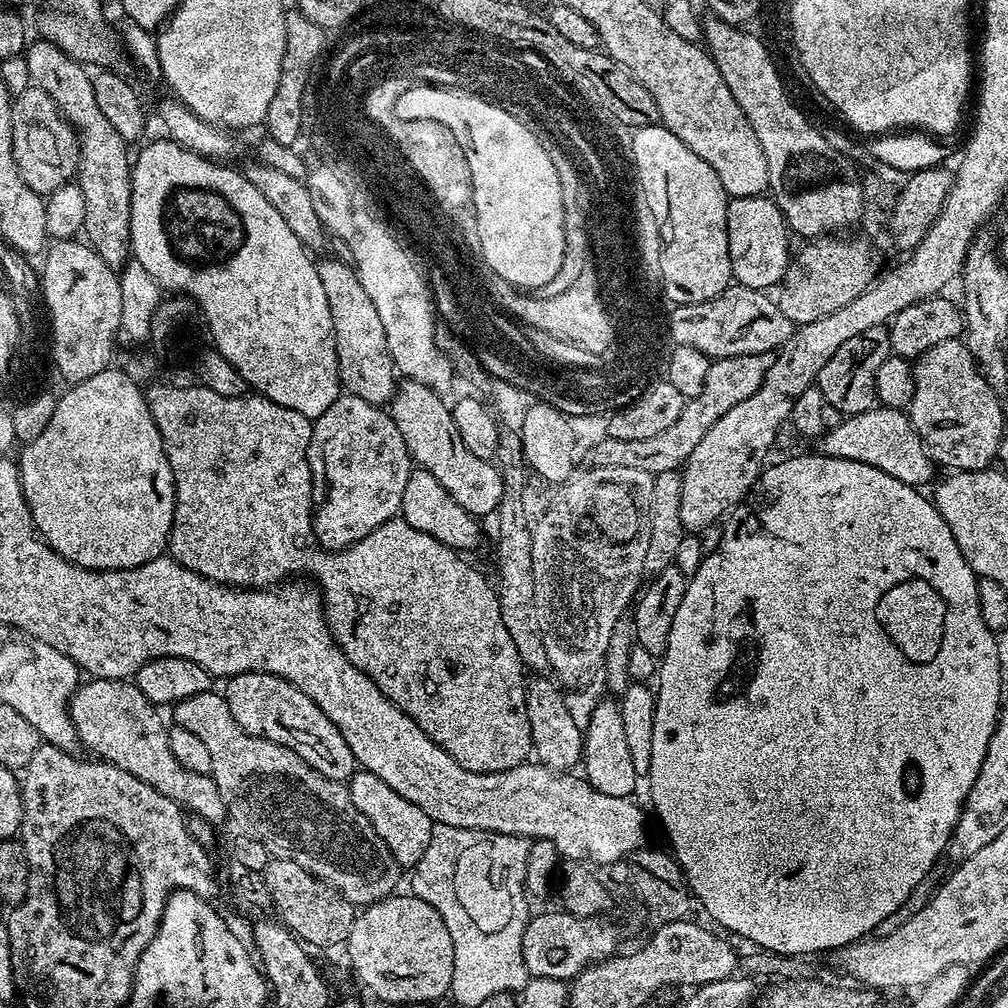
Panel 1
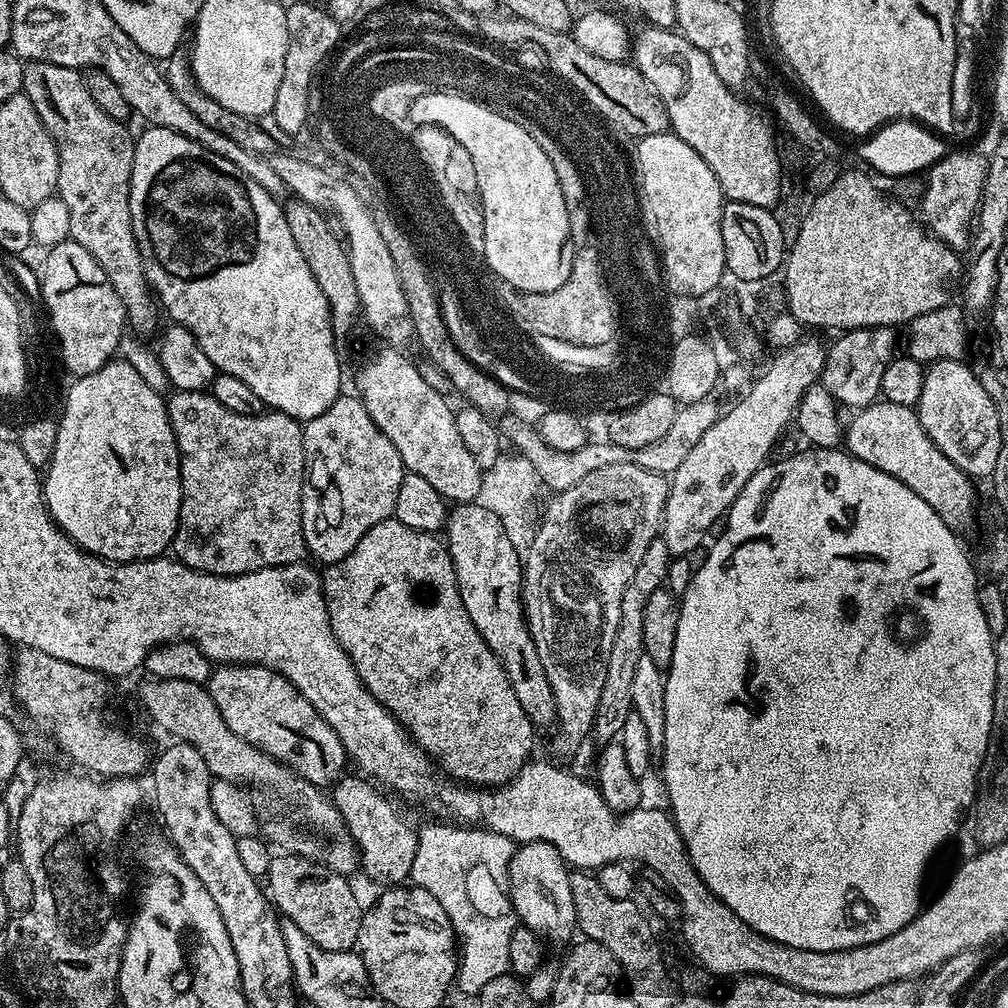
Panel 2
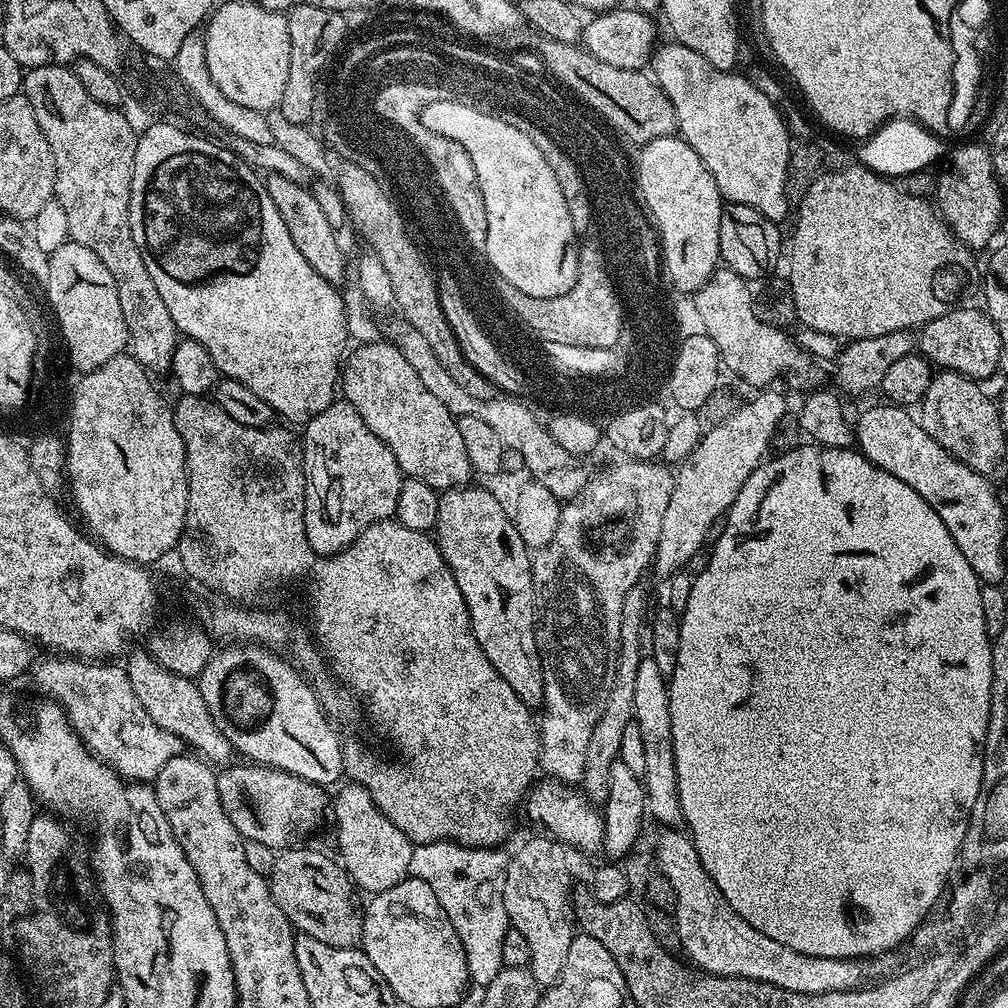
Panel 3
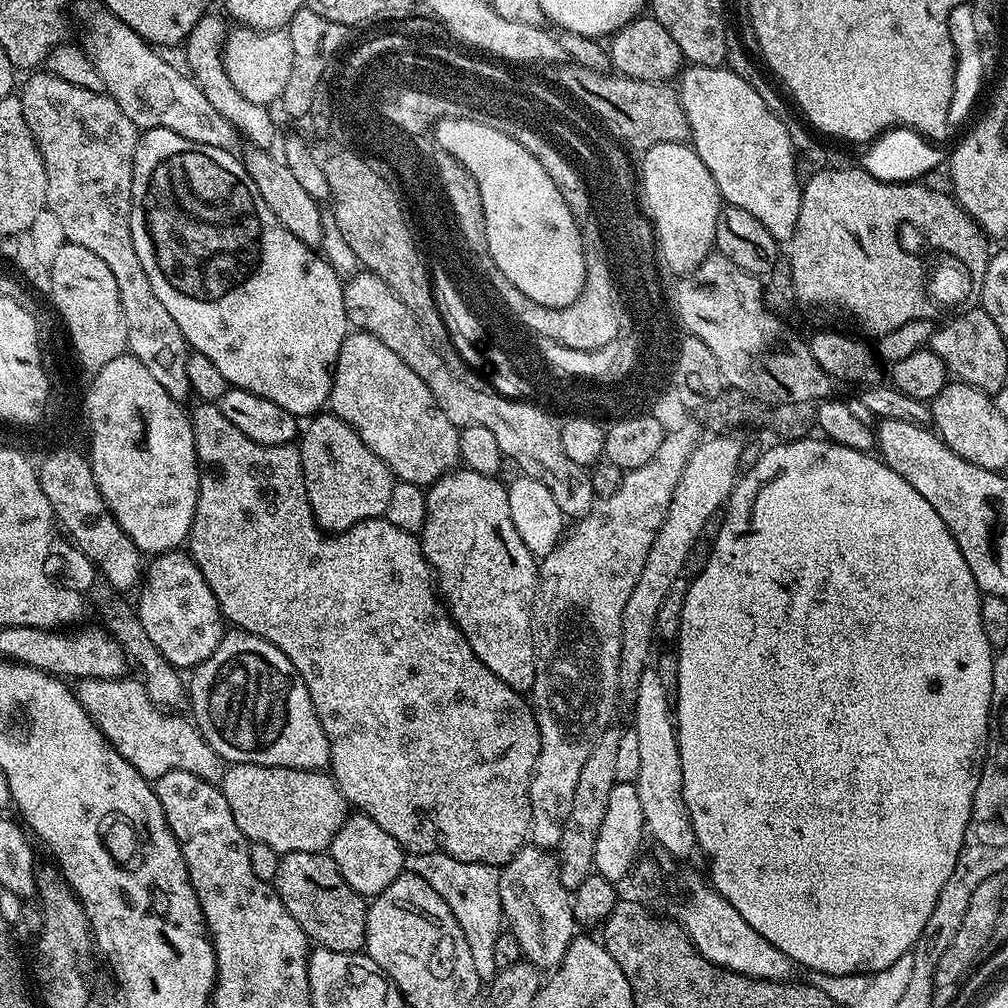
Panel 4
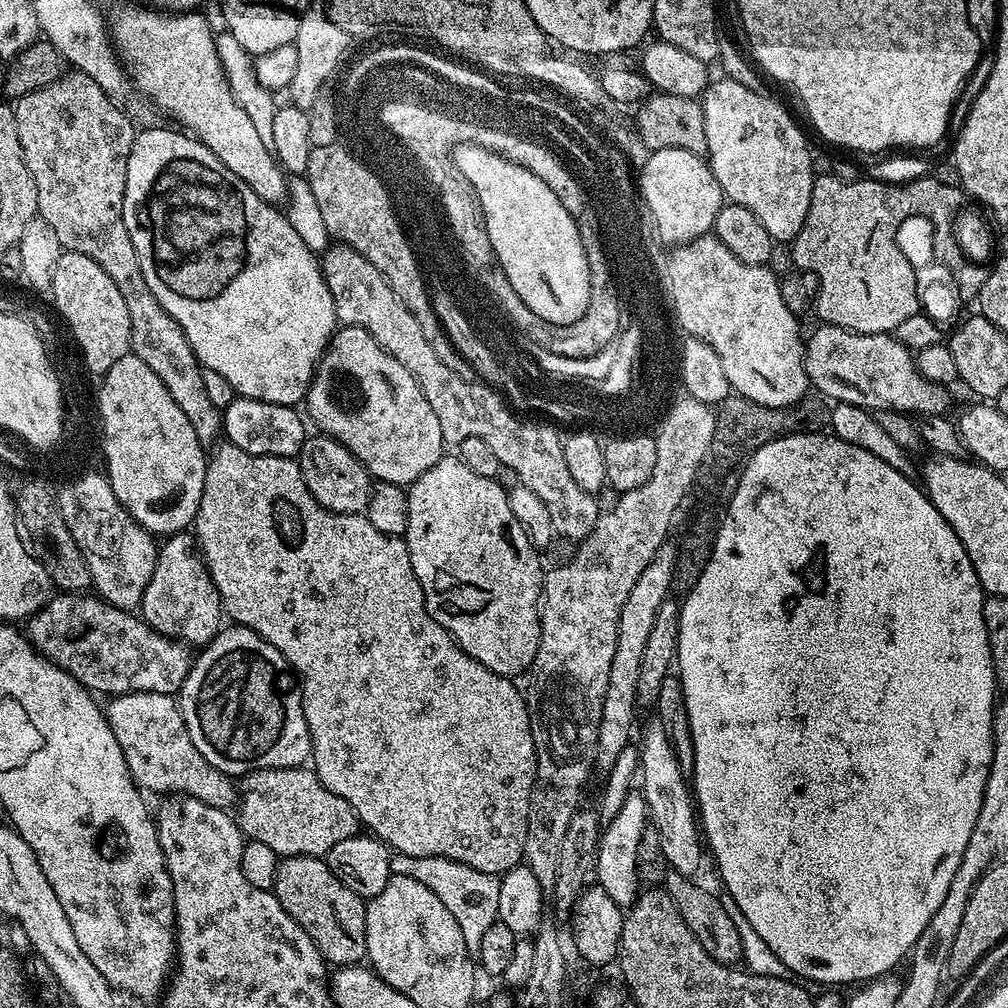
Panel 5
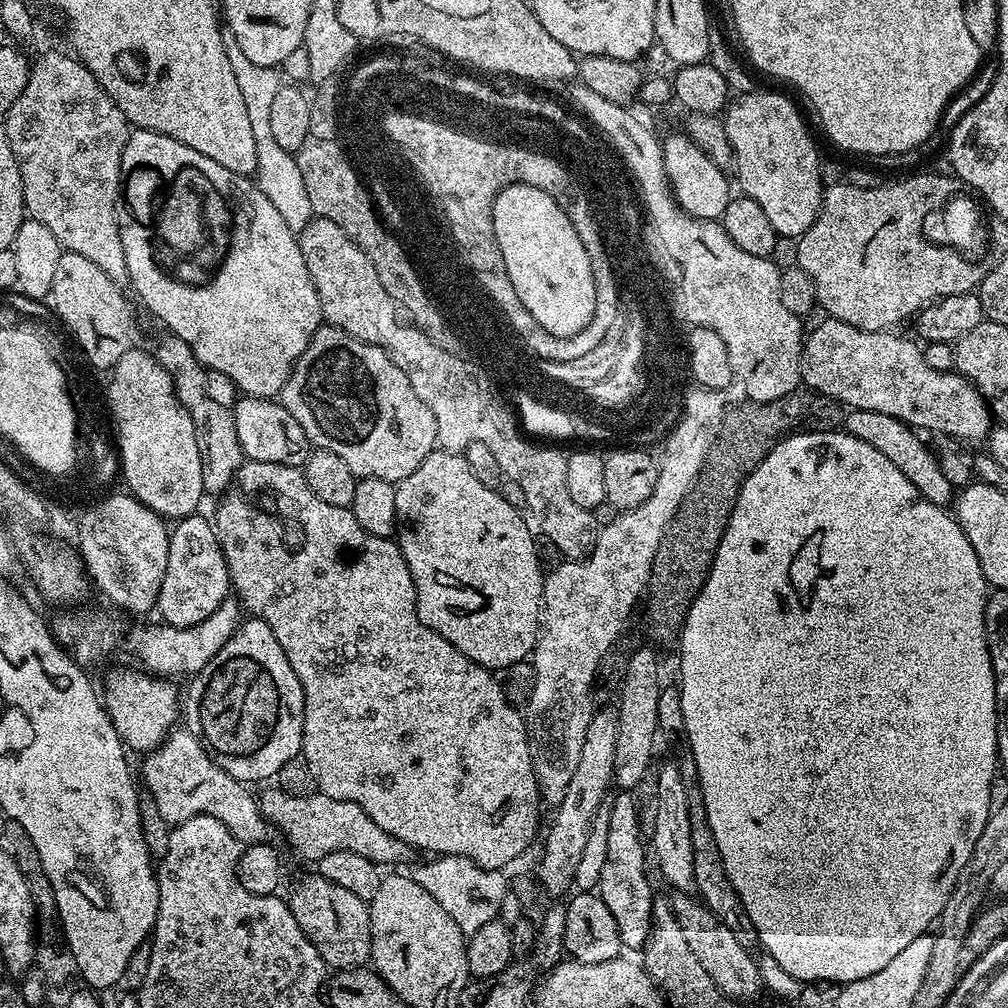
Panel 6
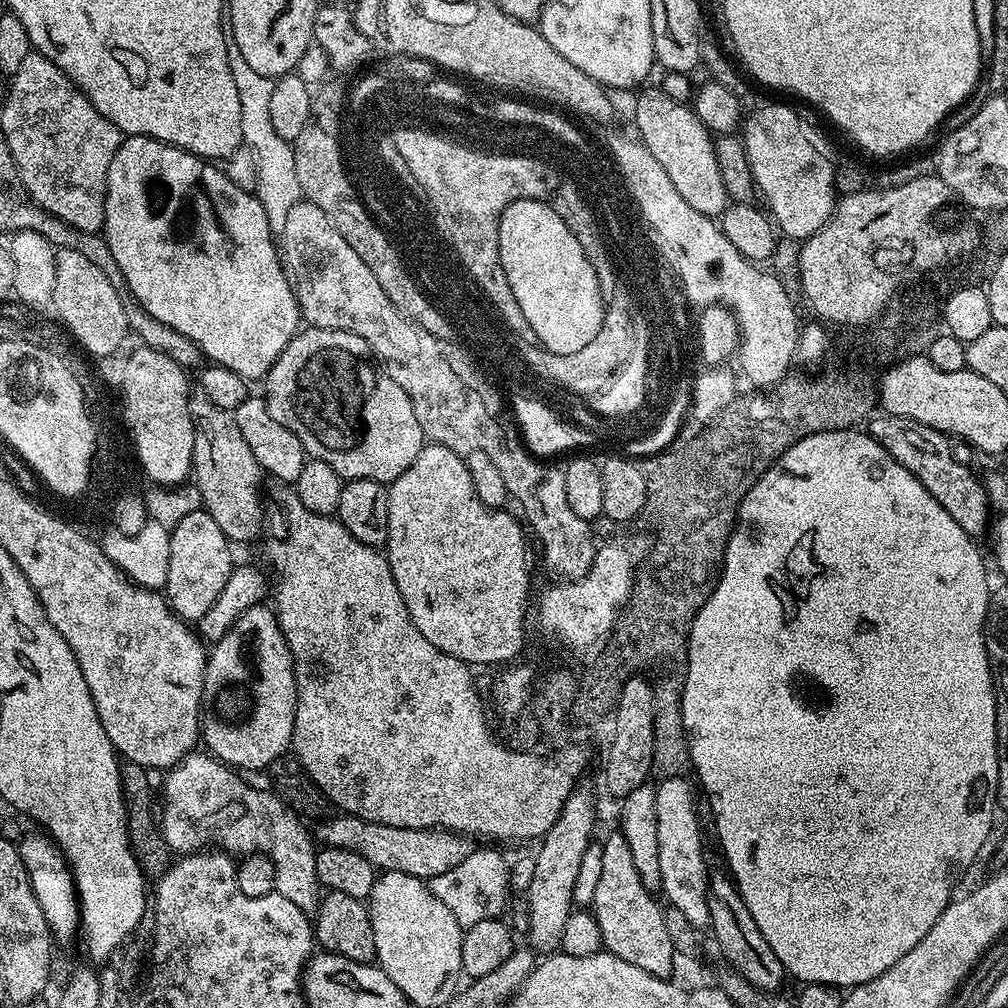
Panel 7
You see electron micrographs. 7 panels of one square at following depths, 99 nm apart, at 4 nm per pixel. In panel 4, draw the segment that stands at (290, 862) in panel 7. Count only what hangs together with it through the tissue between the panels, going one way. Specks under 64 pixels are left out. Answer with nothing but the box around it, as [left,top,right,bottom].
[74,679,226,785]

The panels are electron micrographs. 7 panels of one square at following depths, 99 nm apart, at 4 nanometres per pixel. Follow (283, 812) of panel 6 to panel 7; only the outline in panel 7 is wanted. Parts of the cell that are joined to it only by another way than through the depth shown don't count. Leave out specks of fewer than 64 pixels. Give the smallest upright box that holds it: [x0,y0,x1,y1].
[315,815,474,882]

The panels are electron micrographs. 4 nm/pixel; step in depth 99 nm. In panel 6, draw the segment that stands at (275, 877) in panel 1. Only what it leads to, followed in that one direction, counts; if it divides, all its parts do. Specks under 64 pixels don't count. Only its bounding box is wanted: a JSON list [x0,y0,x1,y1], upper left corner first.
[286,874,372,970]

